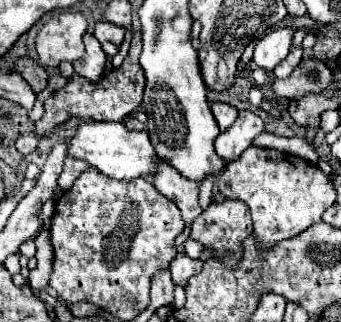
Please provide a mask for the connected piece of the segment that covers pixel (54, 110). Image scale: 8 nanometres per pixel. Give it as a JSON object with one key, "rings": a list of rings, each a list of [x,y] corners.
{"rings":[[[135,34],[133,42],[131,42],[129,56],[125,58],[125,62],[123,62],[123,66],[119,70],[111,70],[97,84],[91,84],[85,78],[75,74],[59,92],[55,92],[49,100],[45,100],[45,116],[39,122],[35,122],[33,132],[17,138],[17,150],[21,154],[25,154],[25,156],[35,152],[41,138],[47,132],[51,132],[55,126],[59,126],[61,122],[67,122],[71,118],[81,118],[85,122],[91,122],[91,120],[97,120],[97,122],[123,122],[127,114],[131,114],[133,110],[139,108],[143,88],[145,88],[145,76],[143,76],[143,68],[139,66],[139,54],[141,54],[141,36]]]}

